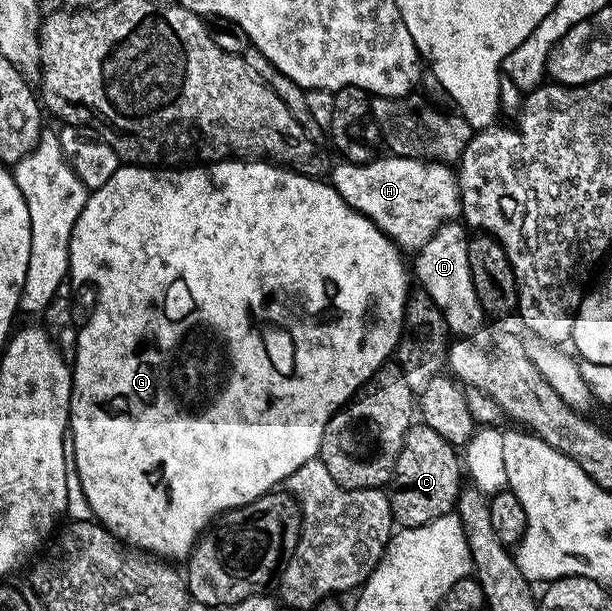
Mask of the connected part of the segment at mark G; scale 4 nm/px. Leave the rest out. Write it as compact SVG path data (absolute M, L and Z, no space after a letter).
M226 159L220 163L210 163L208 165L189 165L178 170L176 172L178 175L173 175L170 179L165 175L160 175L162 172L157 169L150 171L141 169L136 173L138 175L131 176L129 183L113 181L104 189L94 190L86 198L83 213L79 213L79 221L75 221L71 233L71 245L69 246L70 276L74 280L76 278L86 279L87 282L94 283L97 286L97 304L94 305L89 320L85 324L82 322L77 332L77 351L71 360L73 392L69 402L69 429L67 434L73 438L73 444L75 445L75 469L79 473L79 485L83 485L87 505L91 505L96 522L100 526L106 527L115 538L120 539L122 544L128 545L130 548L152 553L165 561L174 561L173 559L185 561L193 552L193 547L197 544L197 539L202 531L217 516L222 515L224 511L242 507L259 497L270 494L278 485L284 484L289 475L295 473L295 469L299 469L299 465L303 465L303 461L318 458L321 449L321 438L329 418L336 413L338 407L344 407L361 390L361 386L396 352L405 325L405 301L411 294L411 286L409 287L411 275L407 270L407 263L401 260L403 258L401 248L392 239L388 239L368 217L359 214L355 208L349 207L347 201L343 201L343 197L339 197L336 186L329 184L328 187L328 182L309 179L305 175L297 174L292 169L274 165L269 161L238 161L236 159Z

